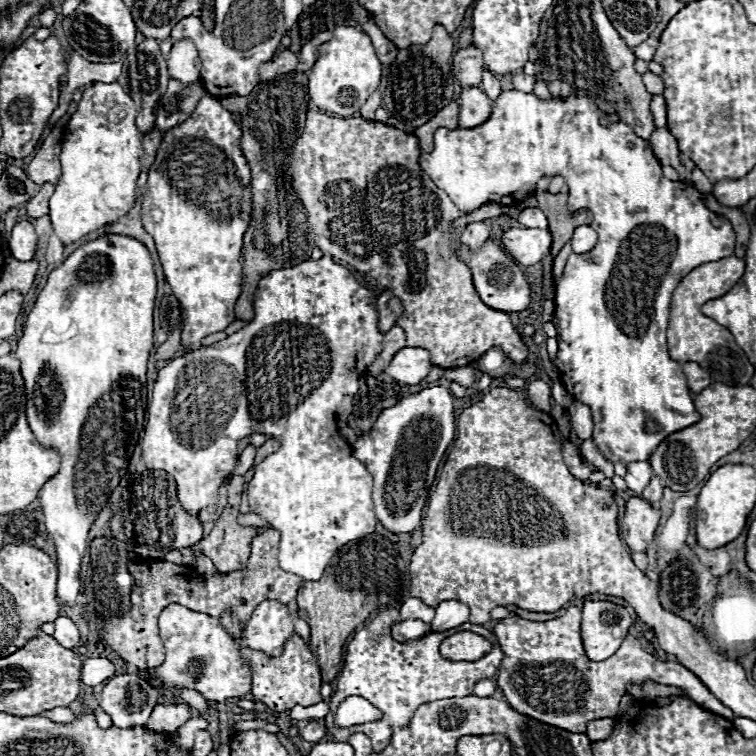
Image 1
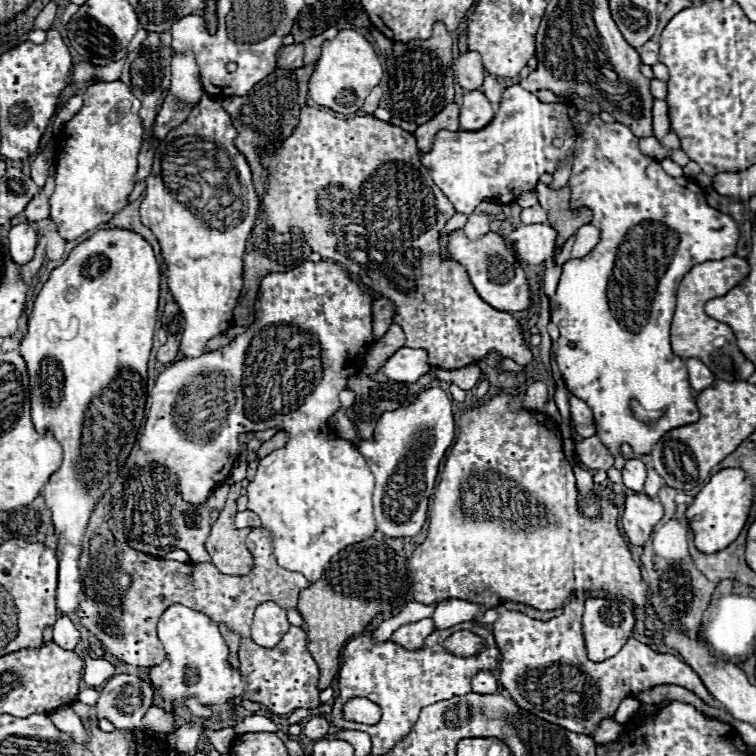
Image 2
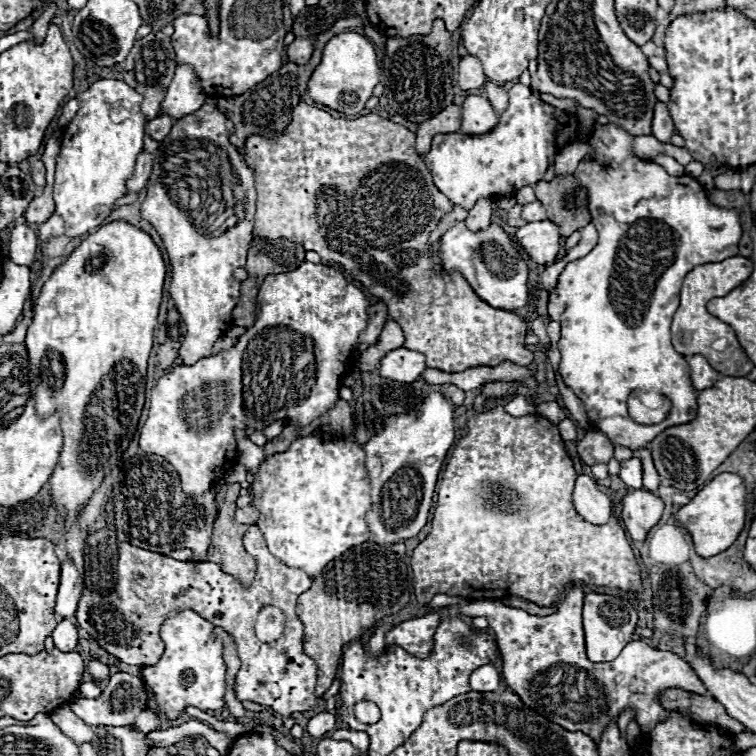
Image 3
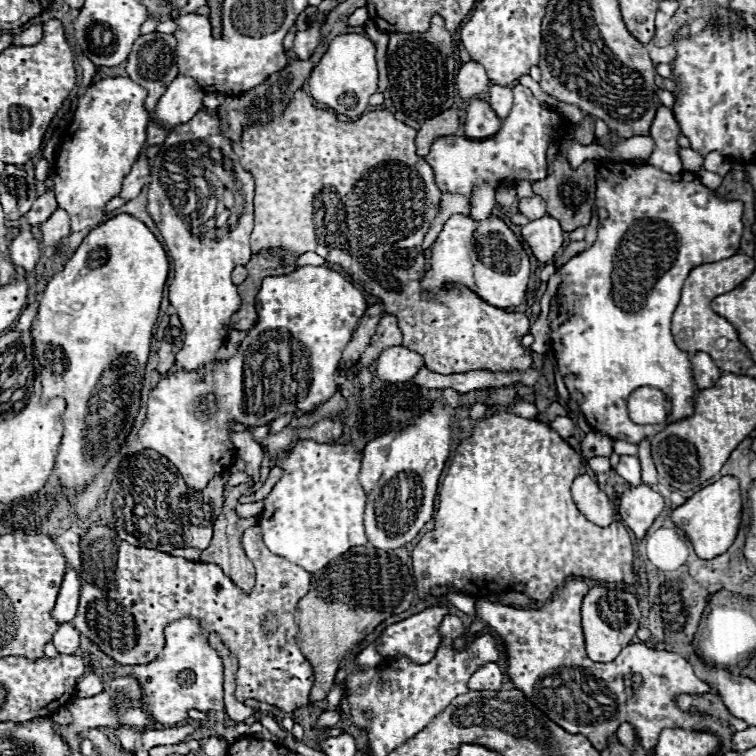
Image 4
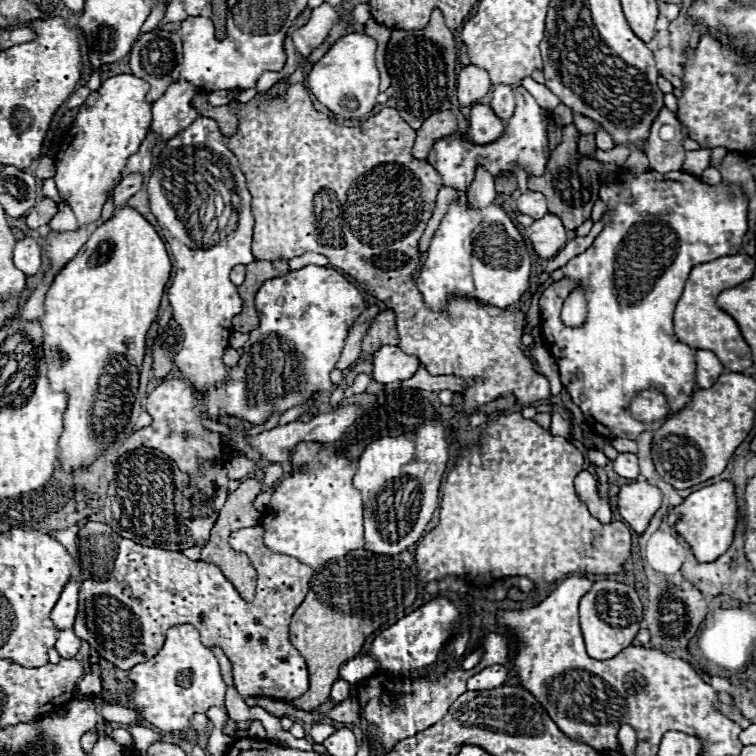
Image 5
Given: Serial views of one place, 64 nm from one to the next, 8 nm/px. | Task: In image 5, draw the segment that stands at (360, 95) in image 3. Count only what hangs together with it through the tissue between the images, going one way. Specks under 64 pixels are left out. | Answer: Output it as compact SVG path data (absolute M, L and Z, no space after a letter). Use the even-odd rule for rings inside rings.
M346 34L318 60L308 74L308 88L332 114L344 120L366 118L376 106L376 96L380 94L380 76L374 62L376 40L366 34Z

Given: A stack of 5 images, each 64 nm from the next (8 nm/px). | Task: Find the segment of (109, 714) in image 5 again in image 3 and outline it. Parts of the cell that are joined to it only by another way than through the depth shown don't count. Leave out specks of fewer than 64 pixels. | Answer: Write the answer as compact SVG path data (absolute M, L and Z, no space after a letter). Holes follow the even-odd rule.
M146 708L144 712L140 712L140 714L136 716L134 728L140 730L140 732L144 732L144 734L148 734L148 732L152 732L152 730L160 730L160 724L162 724L162 718L160 718L154 710Z

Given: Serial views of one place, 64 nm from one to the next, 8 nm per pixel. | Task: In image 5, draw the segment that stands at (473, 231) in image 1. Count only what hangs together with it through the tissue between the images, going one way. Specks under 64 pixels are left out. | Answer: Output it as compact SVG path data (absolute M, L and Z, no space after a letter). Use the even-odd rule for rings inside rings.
M476 168L476 176L472 180L472 184L466 190L468 200L472 200L472 204L484 208L490 202L494 202L496 198L496 190L494 190L494 176L490 172L484 172L484 168Z

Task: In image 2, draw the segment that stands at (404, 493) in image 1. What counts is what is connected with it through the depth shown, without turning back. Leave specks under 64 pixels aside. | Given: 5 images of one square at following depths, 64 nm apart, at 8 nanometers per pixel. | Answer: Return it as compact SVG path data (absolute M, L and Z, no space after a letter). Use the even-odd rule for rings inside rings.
M440 388L424 390L406 408L384 412L372 440L358 442L374 478L374 518L376 530L388 538L406 538L422 530L426 522L428 498L434 490L438 466L454 442L452 400Z

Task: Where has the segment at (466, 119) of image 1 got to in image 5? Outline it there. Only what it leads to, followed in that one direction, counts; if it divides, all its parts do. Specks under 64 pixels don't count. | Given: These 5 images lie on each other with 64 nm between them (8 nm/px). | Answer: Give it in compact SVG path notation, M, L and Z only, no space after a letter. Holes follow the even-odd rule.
M472 104L470 112L470 130L468 136L476 144L490 144L496 142L504 134L502 120L486 106L486 104Z

